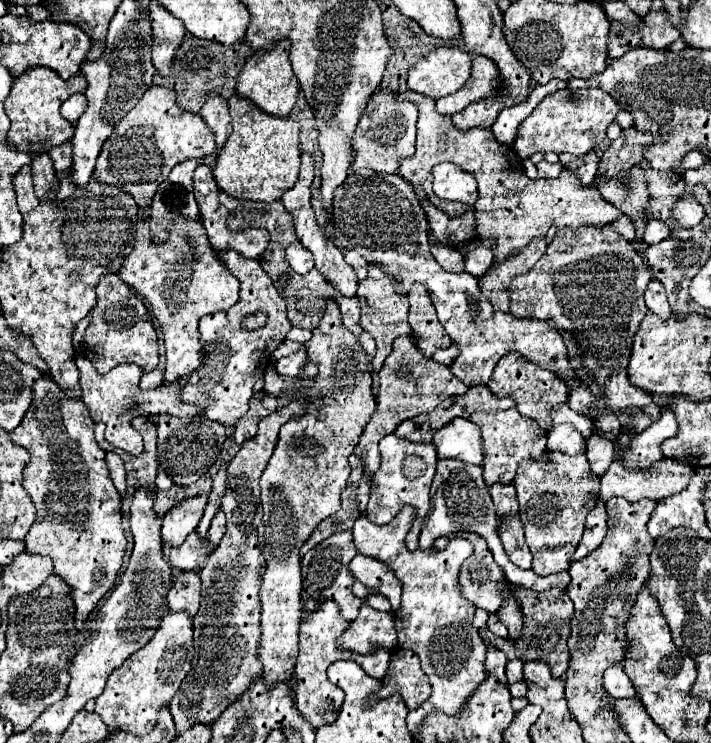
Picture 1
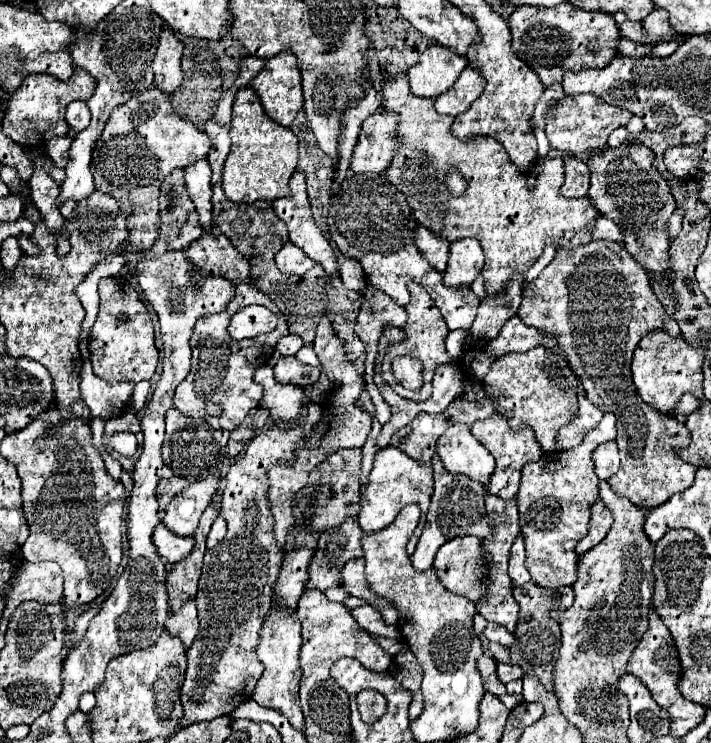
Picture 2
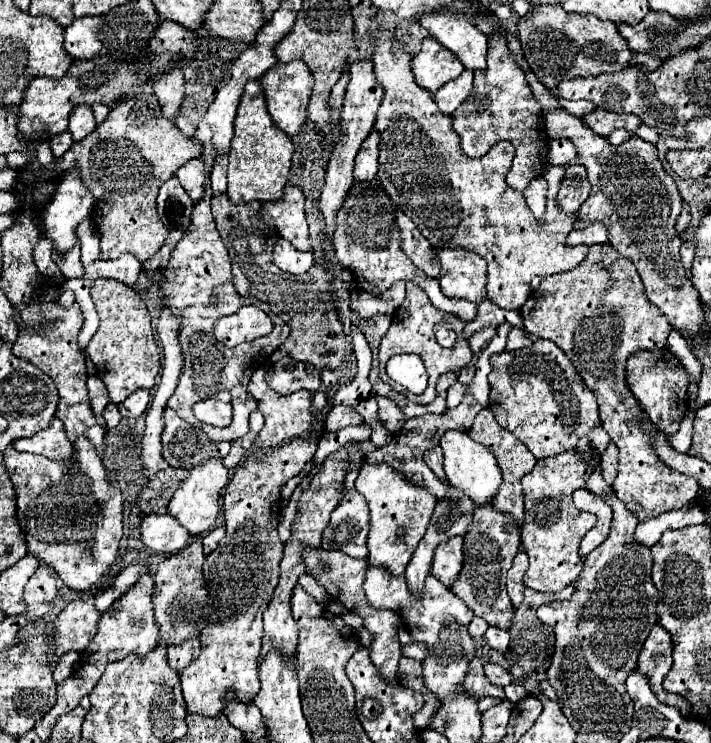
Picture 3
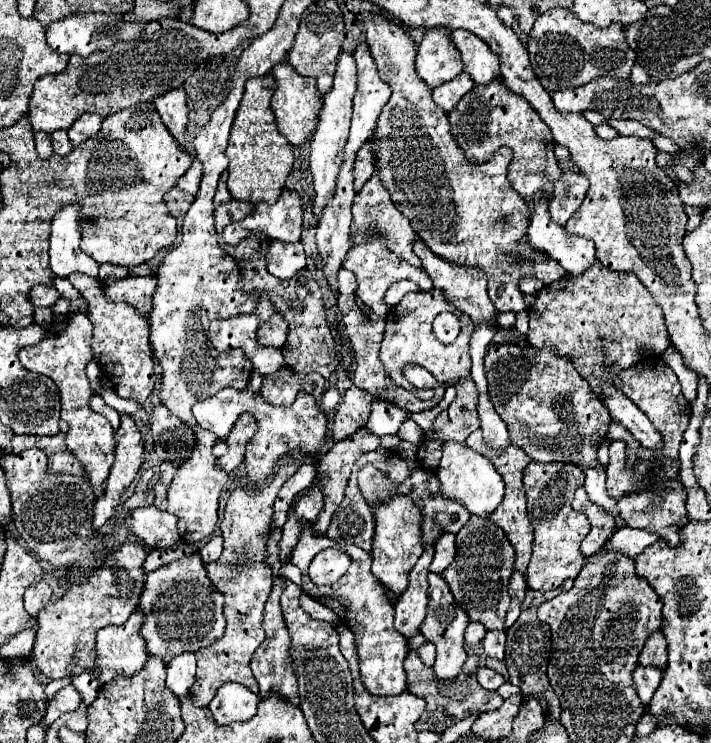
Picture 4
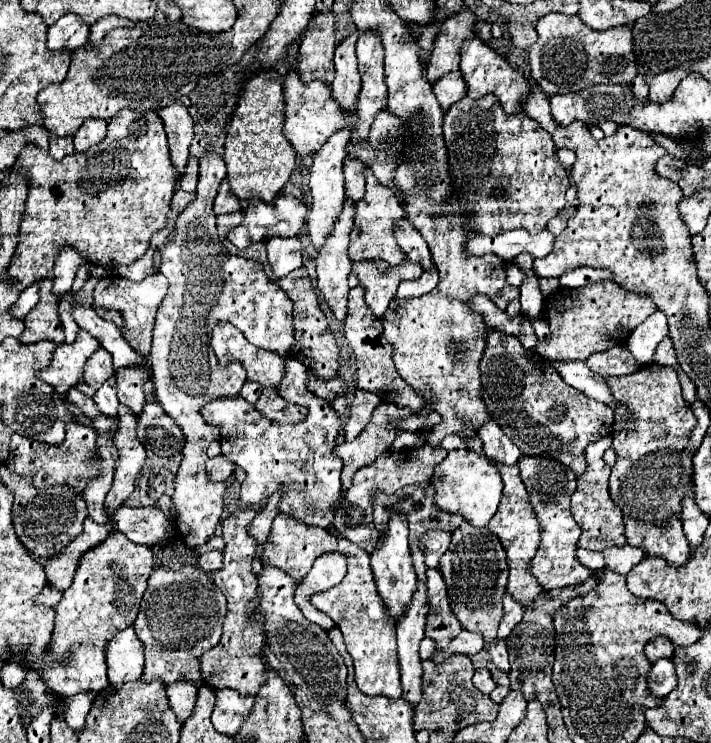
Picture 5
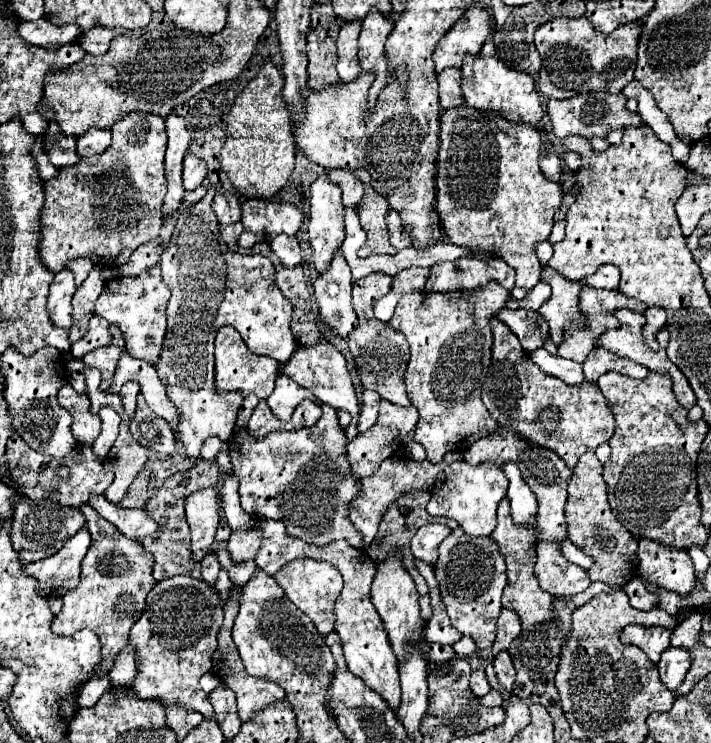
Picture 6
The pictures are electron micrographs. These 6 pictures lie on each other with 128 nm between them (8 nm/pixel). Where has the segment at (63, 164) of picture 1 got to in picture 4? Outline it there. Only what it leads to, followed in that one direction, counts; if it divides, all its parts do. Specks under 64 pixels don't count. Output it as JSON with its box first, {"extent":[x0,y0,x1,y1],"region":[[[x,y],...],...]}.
{"extent":[50,130,72,156],"region":[[[56,130],[56,132],[50,134],[50,138],[52,138],[52,150],[56,154],[64,156],[64,154],[68,154],[72,150],[72,144],[68,140],[68,132],[66,130]]]}

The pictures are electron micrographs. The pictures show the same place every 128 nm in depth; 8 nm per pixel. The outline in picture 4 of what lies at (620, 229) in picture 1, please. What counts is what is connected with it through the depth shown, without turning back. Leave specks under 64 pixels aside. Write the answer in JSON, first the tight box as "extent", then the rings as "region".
{"extent":[528,196,596,276],"region":[[[540,196],[536,200],[536,212],[528,226],[528,242],[532,248],[546,252],[556,262],[560,262],[566,270],[566,276],[582,276],[584,270],[596,262],[594,258],[594,244],[588,238],[582,236],[570,236],[564,232],[562,226],[554,224],[550,220],[550,214],[546,210],[546,200]]]}

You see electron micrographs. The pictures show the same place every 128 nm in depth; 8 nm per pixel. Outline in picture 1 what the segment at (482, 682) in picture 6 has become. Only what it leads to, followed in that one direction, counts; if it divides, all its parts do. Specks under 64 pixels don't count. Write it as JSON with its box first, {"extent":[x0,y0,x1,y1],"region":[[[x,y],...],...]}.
{"extent":[506,660,524,684],"region":[[[512,660],[512,662],[506,664],[506,680],[508,680],[508,684],[520,682],[524,678],[522,676],[522,666],[524,666],[522,660]]]}

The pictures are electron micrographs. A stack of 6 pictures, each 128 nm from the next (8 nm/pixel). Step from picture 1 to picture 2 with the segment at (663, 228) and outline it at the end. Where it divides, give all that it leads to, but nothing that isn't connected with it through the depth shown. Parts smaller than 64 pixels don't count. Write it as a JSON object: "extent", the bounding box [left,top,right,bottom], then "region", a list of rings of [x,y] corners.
{"extent":[668,210,684,238],"region":[[[676,210],[676,212],[670,216],[670,220],[668,220],[668,232],[670,232],[670,238],[676,238],[676,236],[678,236],[680,228],[682,228],[682,218],[684,218],[684,214],[682,214],[680,210]]]}

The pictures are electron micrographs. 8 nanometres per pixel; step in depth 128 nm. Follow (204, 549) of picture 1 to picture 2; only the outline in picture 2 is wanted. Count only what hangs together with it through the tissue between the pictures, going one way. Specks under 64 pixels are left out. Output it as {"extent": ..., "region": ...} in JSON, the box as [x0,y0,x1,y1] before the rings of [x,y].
{"extent":[152,522,194,564],"region":[[[162,522],[156,526],[156,530],[152,534],[152,540],[158,548],[158,554],[162,558],[166,558],[170,564],[184,560],[190,554],[190,550],[194,548],[192,536],[176,536]]]}

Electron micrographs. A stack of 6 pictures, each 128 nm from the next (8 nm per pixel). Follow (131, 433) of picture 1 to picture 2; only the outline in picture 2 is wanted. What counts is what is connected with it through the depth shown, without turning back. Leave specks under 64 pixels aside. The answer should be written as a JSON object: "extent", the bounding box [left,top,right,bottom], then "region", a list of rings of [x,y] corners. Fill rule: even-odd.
{"extent":[82,360,138,456],"region":[[[84,360],[84,368],[82,368],[82,400],[84,404],[90,408],[90,416],[92,418],[114,418],[120,412],[128,410],[128,402],[132,396],[132,382],[116,382],[110,384],[102,378],[98,378],[92,372],[92,364],[90,360]],[[114,434],[112,436],[112,448],[120,452],[122,456],[132,456],[138,450],[138,442],[134,434]]]}

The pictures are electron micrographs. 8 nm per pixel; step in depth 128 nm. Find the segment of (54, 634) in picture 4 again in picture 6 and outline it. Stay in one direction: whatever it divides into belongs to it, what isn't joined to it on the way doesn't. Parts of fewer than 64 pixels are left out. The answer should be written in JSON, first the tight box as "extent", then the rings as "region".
{"extent":[52,504,156,672],"region":[[[82,504],[80,510],[86,518],[86,528],[92,536],[92,544],[80,564],[80,586],[64,594],[64,606],[52,622],[52,632],[60,636],[72,636],[82,628],[92,628],[100,636],[102,644],[102,670],[108,672],[120,650],[124,650],[130,628],[142,616],[146,596],[156,584],[152,578],[154,556],[146,552],[138,540],[124,538],[114,524],[108,524],[88,504]]]}

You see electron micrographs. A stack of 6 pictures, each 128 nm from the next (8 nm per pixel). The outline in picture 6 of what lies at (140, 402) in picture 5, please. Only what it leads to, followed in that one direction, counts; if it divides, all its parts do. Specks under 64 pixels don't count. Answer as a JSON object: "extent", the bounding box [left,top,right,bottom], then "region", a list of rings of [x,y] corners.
{"extent":[120,382,140,418],"region":[[[126,382],[120,390],[120,398],[122,398],[122,404],[124,404],[124,412],[132,418],[134,416],[134,410],[136,410],[136,396],[140,392],[140,386],[136,382]]]}

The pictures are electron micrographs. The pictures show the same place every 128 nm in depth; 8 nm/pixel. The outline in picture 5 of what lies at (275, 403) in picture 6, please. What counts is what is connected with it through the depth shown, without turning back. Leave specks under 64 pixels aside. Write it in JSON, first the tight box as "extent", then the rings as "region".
{"extent":[202,358,342,530],"region":[[[286,358],[284,366],[284,380],[278,386],[278,394],[286,402],[306,406],[310,410],[306,420],[292,426],[278,426],[276,422],[266,420],[266,416],[244,398],[214,400],[202,408],[202,416],[210,424],[220,426],[222,454],[246,472],[246,480],[240,488],[240,500],[244,506],[258,506],[274,492],[282,490],[278,502],[280,512],[300,520],[302,524],[332,530],[332,520],[342,496],[342,460],[334,454],[334,442],[340,434],[342,420],[328,400],[308,392],[306,366],[298,364],[296,358]]]}

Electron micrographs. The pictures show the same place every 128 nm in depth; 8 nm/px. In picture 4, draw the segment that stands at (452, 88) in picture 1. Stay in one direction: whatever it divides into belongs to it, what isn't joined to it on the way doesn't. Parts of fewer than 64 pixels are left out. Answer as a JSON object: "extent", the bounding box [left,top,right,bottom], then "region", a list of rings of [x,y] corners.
{"extent":[416,28,462,88],"region":[[[428,28],[416,54],[416,72],[436,88],[462,72],[460,52],[452,44],[448,28]]]}

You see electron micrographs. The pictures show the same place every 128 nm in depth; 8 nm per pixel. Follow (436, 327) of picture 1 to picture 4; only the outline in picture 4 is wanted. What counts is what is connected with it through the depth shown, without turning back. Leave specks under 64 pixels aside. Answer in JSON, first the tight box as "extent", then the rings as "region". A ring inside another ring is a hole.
{"extent":[380,288,474,400],"region":[[[432,288],[428,292],[419,291],[416,294],[406,294],[400,300],[400,304],[396,304],[396,308],[390,308],[390,312],[386,316],[386,330],[384,330],[382,350],[380,350],[380,360],[382,360],[384,368],[386,368],[386,374],[398,386],[402,386],[402,388],[410,392],[415,392],[417,398],[429,400],[434,396],[434,390],[416,391],[416,388],[402,374],[404,366],[408,366],[408,364],[422,366],[442,384],[452,384],[452,382],[456,382],[460,378],[470,378],[472,362],[470,362],[469,342],[474,327],[471,319],[466,314],[456,310],[446,302],[443,291],[438,288]],[[444,311],[456,314],[461,323],[458,338],[452,344],[442,344],[442,342],[436,340],[432,332],[434,318]]]}

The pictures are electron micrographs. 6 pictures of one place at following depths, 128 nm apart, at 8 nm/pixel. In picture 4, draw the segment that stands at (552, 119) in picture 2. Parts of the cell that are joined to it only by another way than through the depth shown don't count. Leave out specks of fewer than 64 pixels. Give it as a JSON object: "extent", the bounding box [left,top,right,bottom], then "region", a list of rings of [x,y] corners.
{"extent":[610,120,656,140],"region":[[[610,120],[610,126],[618,130],[618,134],[624,134],[624,136],[640,136],[640,138],[648,138],[652,140],[656,136],[656,132],[652,132],[650,128],[642,126],[640,122],[636,120]]]}

